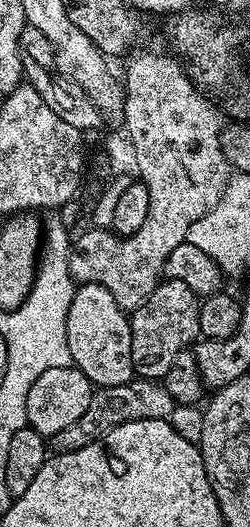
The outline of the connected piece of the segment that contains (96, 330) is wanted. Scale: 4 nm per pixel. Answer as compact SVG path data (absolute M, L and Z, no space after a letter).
M80 284L74 290L68 311L67 335L73 365L83 371L94 386L123 386L134 380L129 317L102 284Z

